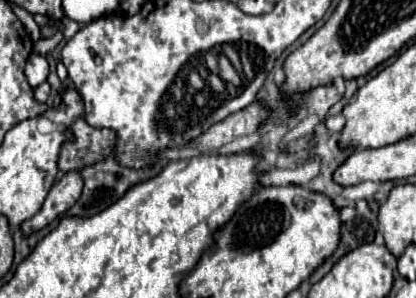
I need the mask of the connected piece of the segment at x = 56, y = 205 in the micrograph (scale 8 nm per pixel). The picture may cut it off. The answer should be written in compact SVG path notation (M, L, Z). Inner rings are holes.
M69 171L69 173L65 173L51 187L51 191L49 191L49 195L47 195L41 211L21 225L23 233L29 235L31 231L39 231L39 229L47 227L49 223L53 223L55 219L59 219L79 199L81 187L83 187L81 171Z

